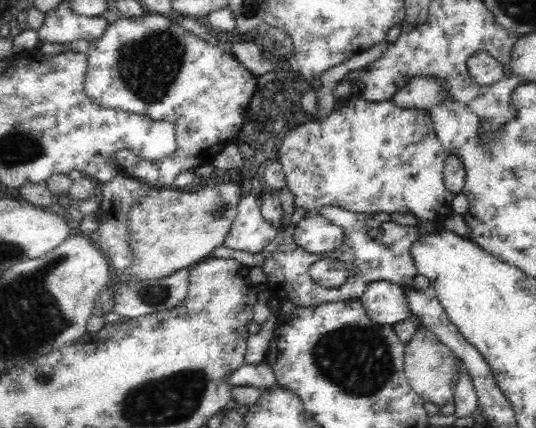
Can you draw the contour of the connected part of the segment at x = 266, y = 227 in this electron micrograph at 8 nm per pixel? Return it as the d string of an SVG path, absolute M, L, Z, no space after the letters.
M249 194L238 202L235 221L224 239L224 246L235 251L261 253L274 235L274 225L262 216L261 204Z

